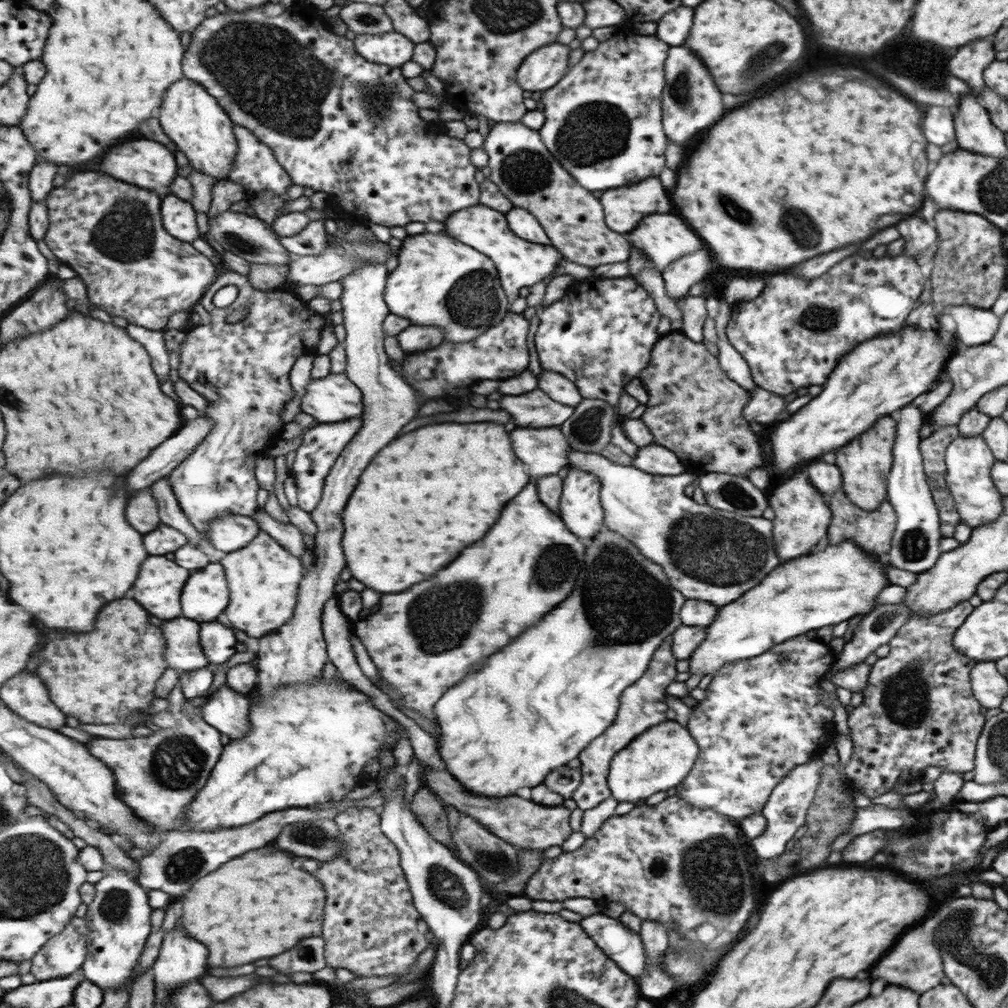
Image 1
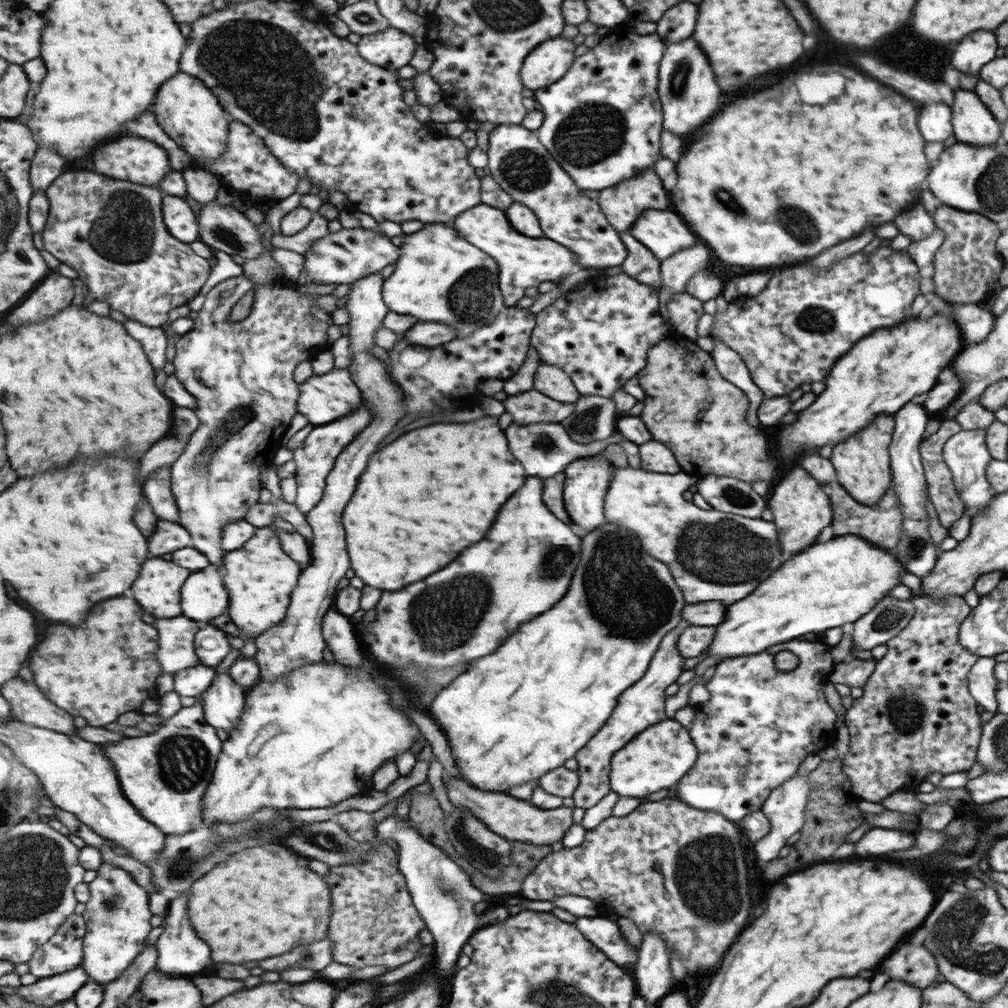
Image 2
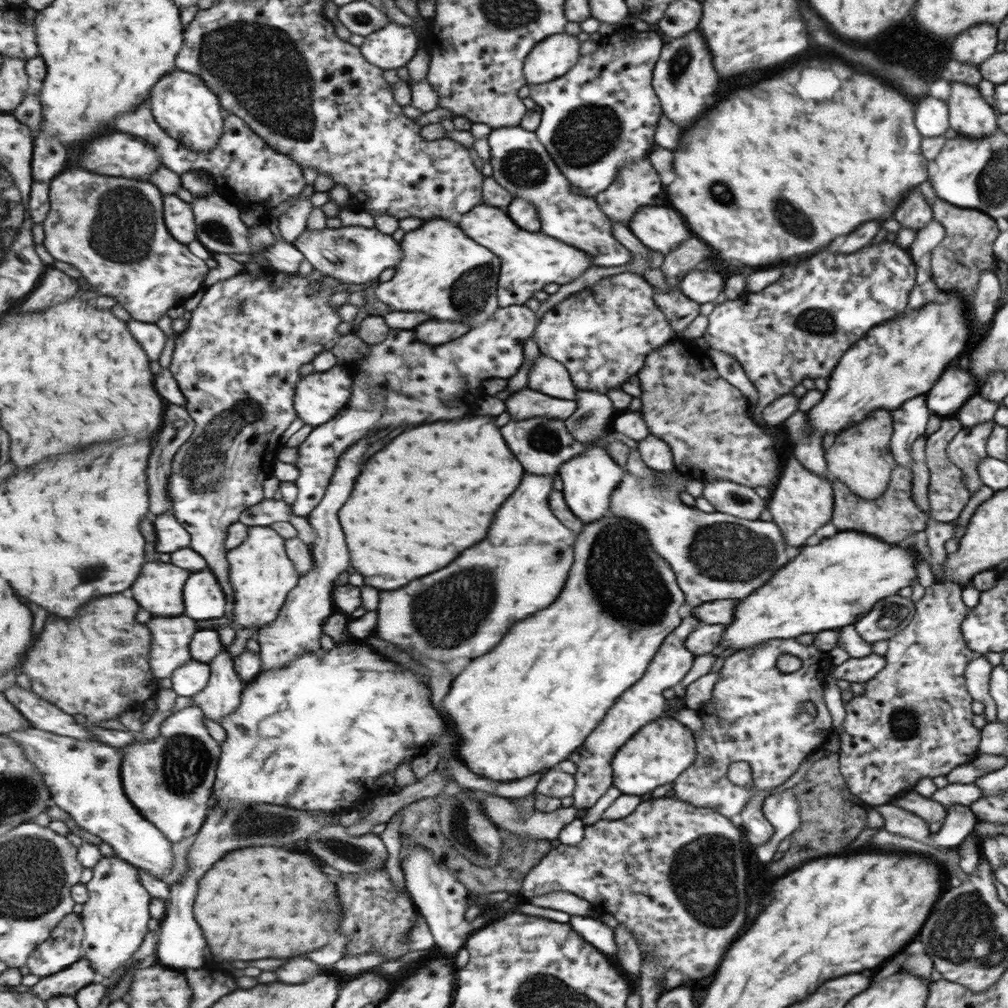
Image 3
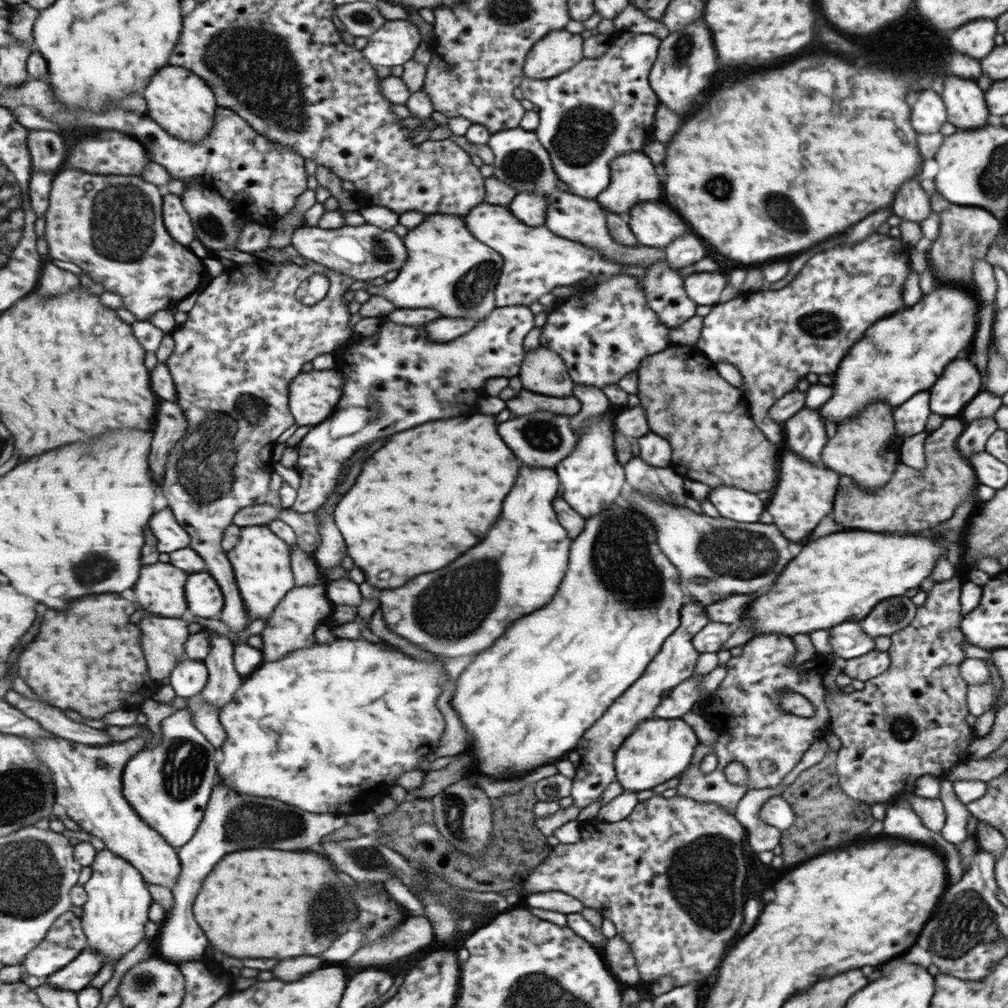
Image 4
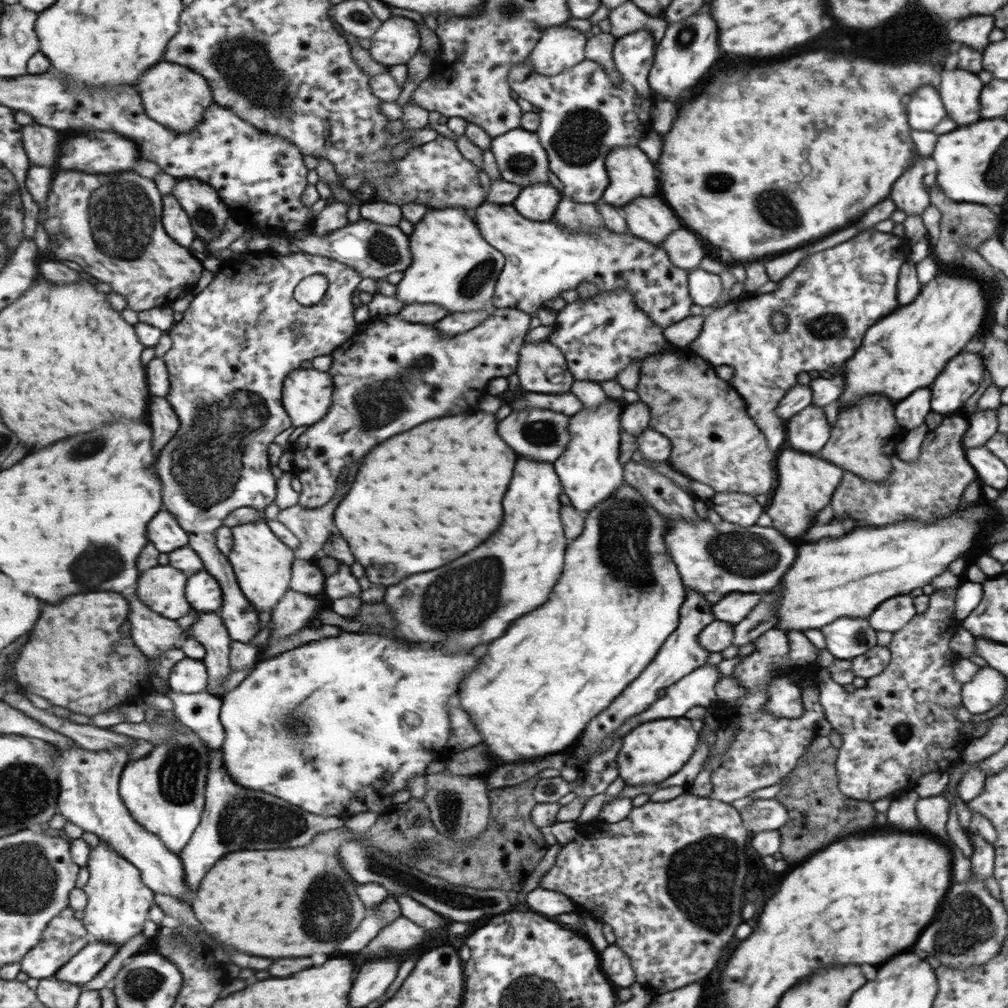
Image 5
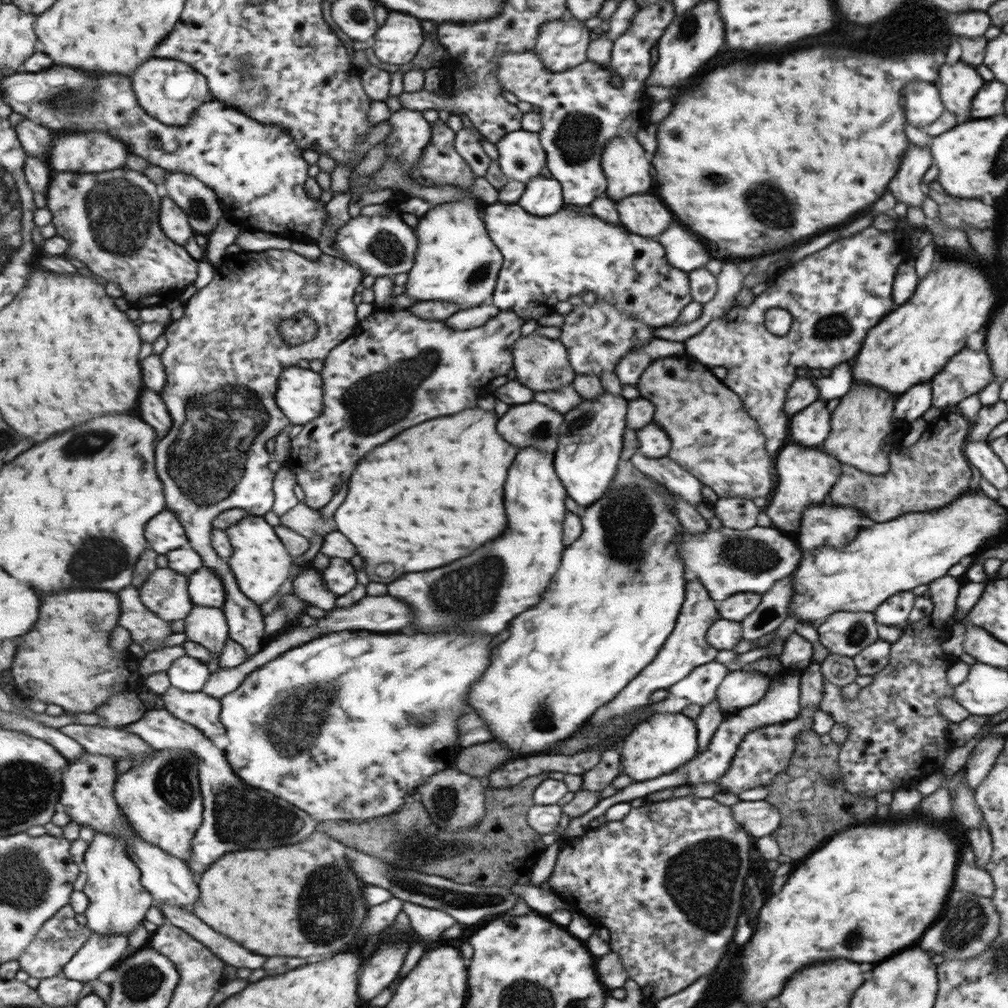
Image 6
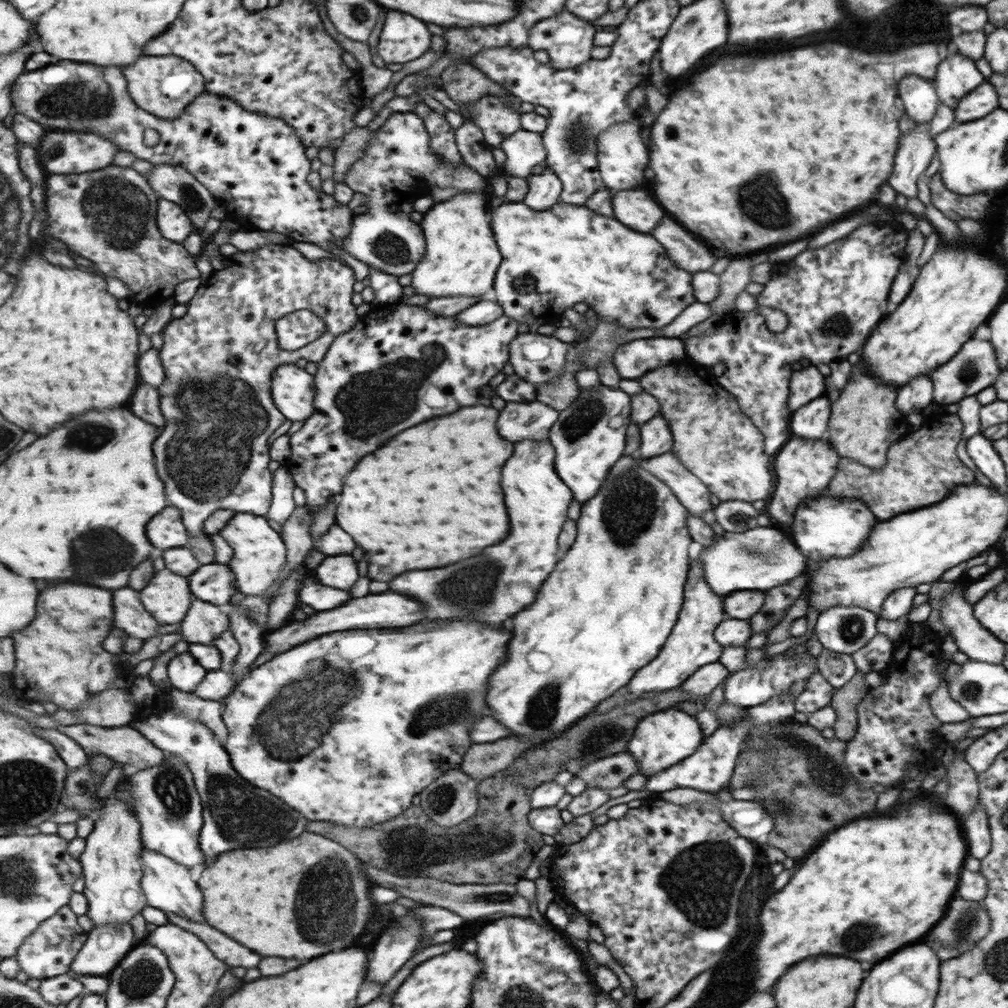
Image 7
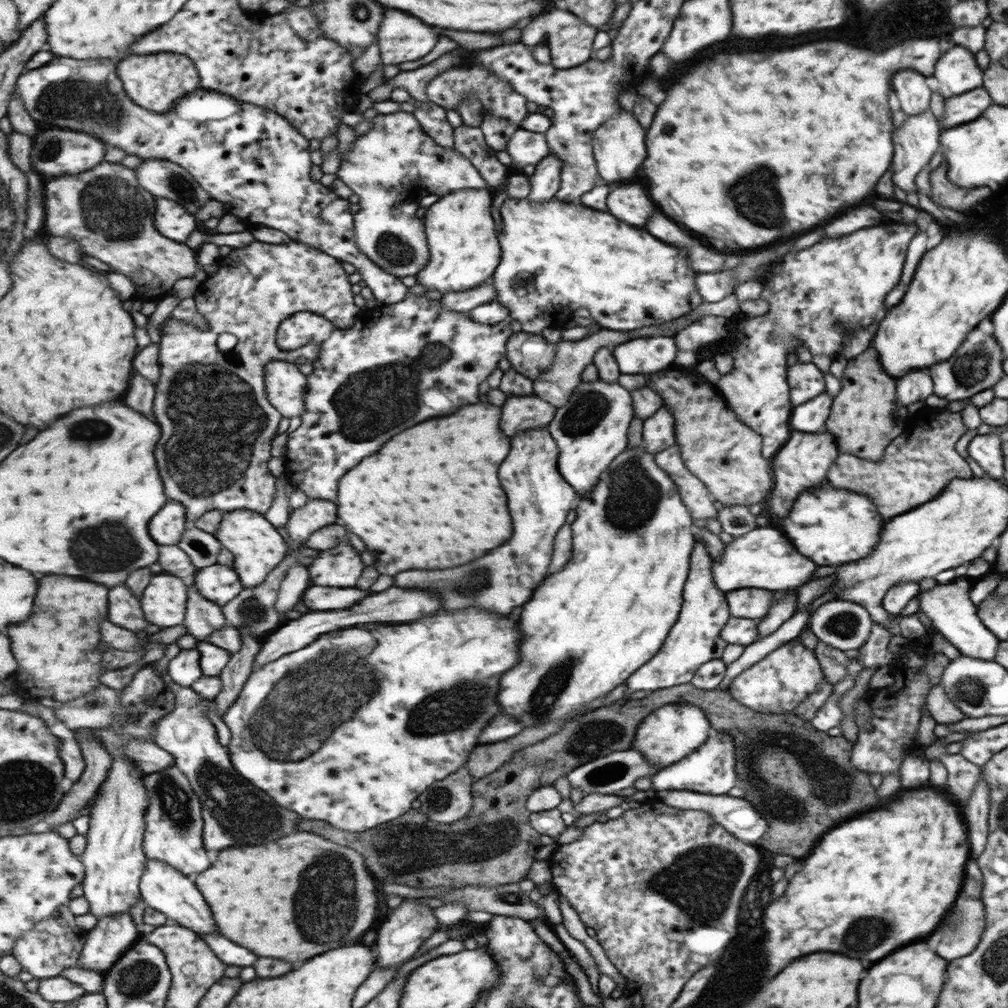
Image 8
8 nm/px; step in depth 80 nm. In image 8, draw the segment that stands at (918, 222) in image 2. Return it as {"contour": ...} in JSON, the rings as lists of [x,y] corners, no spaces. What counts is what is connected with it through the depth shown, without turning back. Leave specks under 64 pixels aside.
{"contour":[[[925,109],[916,115],[907,115],[901,126],[893,131],[893,163],[892,183],[905,192],[914,191],[916,184],[914,178],[916,172],[929,162],[930,156],[939,150],[938,136],[940,127],[937,126],[936,119],[929,109]]]}

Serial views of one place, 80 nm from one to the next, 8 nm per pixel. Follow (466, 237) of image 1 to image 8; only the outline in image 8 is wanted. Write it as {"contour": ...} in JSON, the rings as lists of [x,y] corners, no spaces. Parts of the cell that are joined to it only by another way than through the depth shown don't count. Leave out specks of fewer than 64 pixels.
{"contour":[[[507,196],[499,214],[502,224],[499,240],[503,242],[500,242],[502,262],[493,279],[498,290],[496,300],[509,308],[510,319],[519,321],[525,332],[541,335],[549,327],[563,330],[579,308],[585,308],[603,330],[628,331],[678,319],[702,302],[695,284],[697,272],[679,248],[659,242],[645,230],[623,224],[607,212],[597,212],[585,208],[581,202],[563,202],[557,198],[532,203]]]}

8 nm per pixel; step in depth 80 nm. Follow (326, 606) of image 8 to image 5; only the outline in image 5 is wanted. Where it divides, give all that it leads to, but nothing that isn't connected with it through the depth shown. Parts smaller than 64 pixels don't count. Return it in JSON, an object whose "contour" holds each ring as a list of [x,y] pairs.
{"contour":[[[295,559],[293,575],[290,588],[297,592],[307,592],[311,596],[327,596],[323,594],[325,590],[326,578],[323,572],[317,568],[312,560]]]}

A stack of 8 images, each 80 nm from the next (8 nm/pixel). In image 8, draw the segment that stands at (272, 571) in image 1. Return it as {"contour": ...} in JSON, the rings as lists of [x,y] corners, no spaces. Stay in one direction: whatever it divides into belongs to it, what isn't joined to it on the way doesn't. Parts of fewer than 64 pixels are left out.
{"contour":[[[250,510],[231,511],[224,514],[217,538],[235,555],[234,569],[246,587],[258,587],[285,559],[289,542],[281,536],[274,524],[263,513]]]}

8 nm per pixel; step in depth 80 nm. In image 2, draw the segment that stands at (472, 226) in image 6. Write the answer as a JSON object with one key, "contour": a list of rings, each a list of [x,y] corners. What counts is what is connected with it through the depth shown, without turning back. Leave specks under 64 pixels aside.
{"contour":[[[431,223],[415,234],[403,237],[401,258],[396,263],[396,270],[386,280],[383,298],[391,311],[421,318],[421,322],[445,322],[457,326],[461,337],[469,336],[478,328],[493,324],[507,308],[500,288],[500,266],[494,256],[483,252],[475,244],[467,242],[450,224]]]}

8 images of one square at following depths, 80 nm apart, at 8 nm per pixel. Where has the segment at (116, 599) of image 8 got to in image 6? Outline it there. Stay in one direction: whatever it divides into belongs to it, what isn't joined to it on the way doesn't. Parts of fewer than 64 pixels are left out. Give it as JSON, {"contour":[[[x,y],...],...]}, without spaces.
{"contour":[[[127,588],[119,592],[119,598],[123,604],[123,616],[119,625],[130,631],[132,640],[135,640],[145,652],[158,650],[161,642],[174,633],[171,630],[171,622],[163,620],[163,617],[151,612],[141,602],[139,590]]]}

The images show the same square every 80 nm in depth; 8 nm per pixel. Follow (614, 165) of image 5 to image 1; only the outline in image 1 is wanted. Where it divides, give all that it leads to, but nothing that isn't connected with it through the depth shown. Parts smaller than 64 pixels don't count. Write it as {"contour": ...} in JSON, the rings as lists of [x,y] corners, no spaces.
{"contour":[[[653,176],[651,180],[643,180],[643,184],[630,184],[602,191],[599,193],[599,200],[602,201],[603,208],[607,208],[607,224],[611,224],[611,228],[615,228],[615,232],[619,235],[626,237],[627,234],[623,232],[633,231],[643,216],[649,216],[651,212],[665,214],[669,210],[669,200],[665,196],[665,190],[659,184],[659,180]]]}

